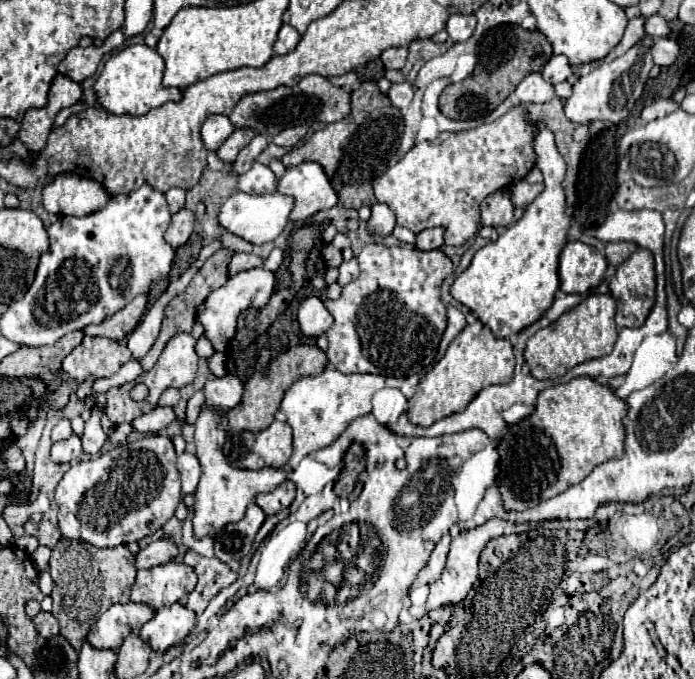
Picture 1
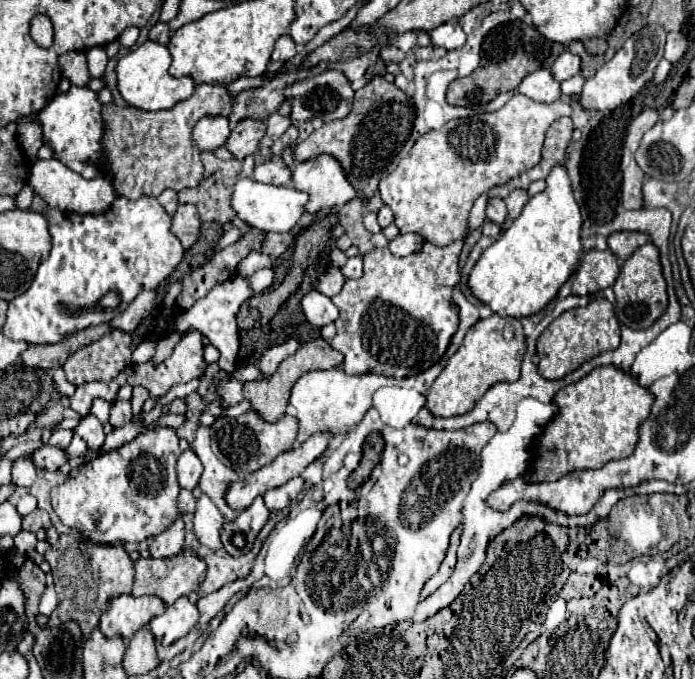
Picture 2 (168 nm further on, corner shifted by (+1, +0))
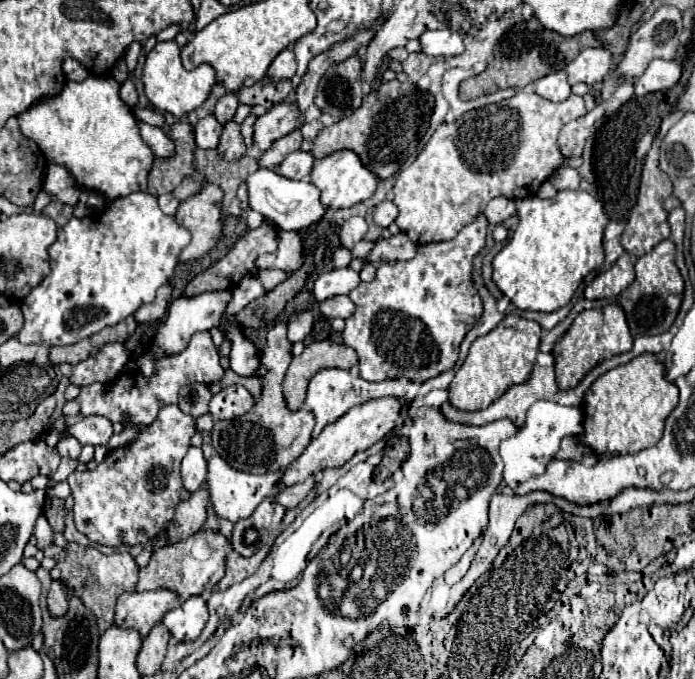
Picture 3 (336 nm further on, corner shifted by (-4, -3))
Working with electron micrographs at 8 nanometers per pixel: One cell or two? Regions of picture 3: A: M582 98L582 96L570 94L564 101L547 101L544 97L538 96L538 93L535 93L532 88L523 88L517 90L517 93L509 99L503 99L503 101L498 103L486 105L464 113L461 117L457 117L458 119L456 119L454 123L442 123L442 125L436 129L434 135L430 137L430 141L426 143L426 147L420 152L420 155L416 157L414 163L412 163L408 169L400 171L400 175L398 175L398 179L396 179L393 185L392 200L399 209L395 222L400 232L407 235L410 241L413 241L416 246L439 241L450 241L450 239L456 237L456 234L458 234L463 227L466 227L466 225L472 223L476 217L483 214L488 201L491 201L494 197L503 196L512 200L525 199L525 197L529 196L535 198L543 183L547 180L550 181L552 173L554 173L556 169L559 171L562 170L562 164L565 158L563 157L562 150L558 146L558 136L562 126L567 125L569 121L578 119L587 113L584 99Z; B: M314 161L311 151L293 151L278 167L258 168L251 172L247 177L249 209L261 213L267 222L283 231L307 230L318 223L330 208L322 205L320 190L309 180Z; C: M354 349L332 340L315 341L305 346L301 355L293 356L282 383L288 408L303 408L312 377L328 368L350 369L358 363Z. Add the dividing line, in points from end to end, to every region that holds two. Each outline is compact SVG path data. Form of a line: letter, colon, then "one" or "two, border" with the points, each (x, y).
A: one
B: two, border (272, 169), (289, 178), (308, 180)
C: one

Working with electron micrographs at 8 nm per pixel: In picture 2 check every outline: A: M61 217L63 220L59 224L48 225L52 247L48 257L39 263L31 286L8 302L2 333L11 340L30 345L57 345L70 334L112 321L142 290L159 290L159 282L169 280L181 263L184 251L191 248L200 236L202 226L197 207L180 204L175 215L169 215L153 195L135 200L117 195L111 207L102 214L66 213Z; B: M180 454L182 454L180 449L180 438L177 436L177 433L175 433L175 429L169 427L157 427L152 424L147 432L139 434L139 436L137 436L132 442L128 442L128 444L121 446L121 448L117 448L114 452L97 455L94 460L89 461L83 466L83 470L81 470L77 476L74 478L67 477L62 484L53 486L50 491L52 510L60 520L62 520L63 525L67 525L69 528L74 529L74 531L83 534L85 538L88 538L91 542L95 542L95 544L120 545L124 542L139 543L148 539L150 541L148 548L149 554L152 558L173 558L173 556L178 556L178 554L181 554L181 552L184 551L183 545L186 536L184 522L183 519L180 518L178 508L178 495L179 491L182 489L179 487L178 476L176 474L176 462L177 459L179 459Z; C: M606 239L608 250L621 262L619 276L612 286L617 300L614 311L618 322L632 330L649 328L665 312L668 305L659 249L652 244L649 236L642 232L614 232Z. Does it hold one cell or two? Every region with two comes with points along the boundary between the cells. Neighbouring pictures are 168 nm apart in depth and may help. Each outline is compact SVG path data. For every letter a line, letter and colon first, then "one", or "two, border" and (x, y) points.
A: two, border (172, 215), (170, 223), (171, 233), (180, 242), (184, 250)
B: two, border (179, 517), (161, 533), (149, 540)
C: two, border (649, 241), (641, 245), (621, 262)

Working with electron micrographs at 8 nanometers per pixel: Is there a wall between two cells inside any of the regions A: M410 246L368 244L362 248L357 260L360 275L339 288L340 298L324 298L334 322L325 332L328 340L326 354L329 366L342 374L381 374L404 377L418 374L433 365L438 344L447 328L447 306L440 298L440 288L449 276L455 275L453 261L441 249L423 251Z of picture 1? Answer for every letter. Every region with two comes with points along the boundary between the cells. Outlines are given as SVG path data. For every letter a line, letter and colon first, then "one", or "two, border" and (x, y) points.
A: one

